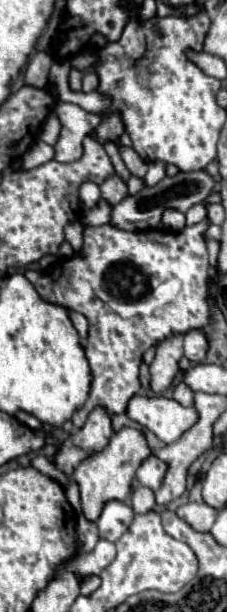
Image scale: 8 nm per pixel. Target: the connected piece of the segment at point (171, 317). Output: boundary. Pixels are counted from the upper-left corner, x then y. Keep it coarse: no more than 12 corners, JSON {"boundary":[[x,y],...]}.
{"boundary":[[208,219],[86,227],[82,257],[26,271],[88,319],[94,407],[124,413],[146,349],[202,329]]}

